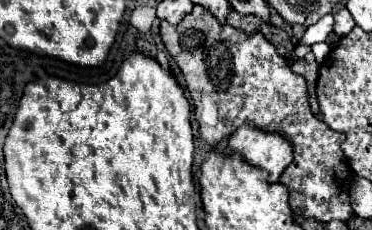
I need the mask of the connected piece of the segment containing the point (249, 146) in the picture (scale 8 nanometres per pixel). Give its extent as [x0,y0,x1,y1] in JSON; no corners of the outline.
[223,127,293,181]

